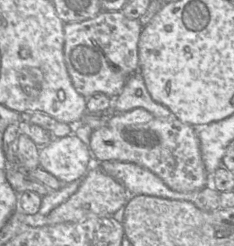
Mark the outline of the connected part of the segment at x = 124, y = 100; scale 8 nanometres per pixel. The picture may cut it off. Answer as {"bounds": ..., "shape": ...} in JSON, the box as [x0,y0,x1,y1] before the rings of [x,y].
{"bounds":[112,72,173,119],"shape":[[[139,72],[128,78],[122,91],[113,99],[112,104],[115,113],[142,108],[158,119],[166,119],[173,115],[167,107],[151,98]]]}

